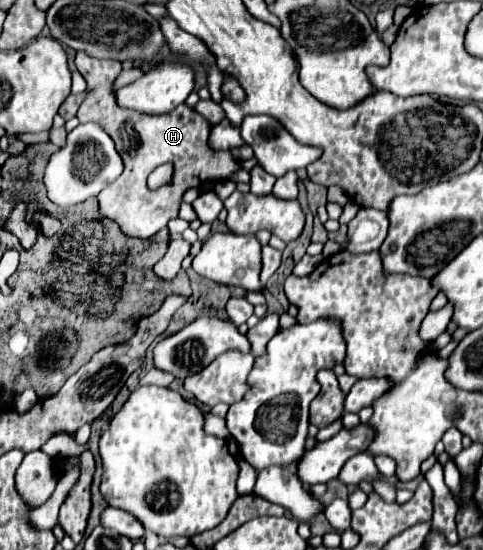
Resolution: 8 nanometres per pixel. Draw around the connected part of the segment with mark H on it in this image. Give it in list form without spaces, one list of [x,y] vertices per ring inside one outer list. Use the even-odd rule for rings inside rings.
[[[79,51],[75,63],[89,87],[89,95],[79,107],[77,117],[81,123],[89,123],[89,121],[101,123],[105,133],[109,133],[109,137],[115,141],[117,153],[121,155],[125,165],[119,179],[115,179],[109,187],[105,187],[99,193],[97,197],[99,213],[105,215],[107,219],[117,221],[117,225],[127,237],[139,237],[139,239],[153,237],[157,231],[161,231],[167,225],[171,217],[177,217],[179,203],[185,189],[199,187],[205,181],[223,181],[233,171],[239,169],[239,163],[231,157],[229,151],[213,151],[207,145],[211,125],[195,109],[181,105],[167,115],[137,115],[135,111],[125,111],[117,107],[111,89],[111,83],[121,71],[119,61],[93,59],[83,51]],[[167,161],[173,161],[175,165],[173,185],[167,185],[157,191],[149,191],[147,187],[149,173]]]

